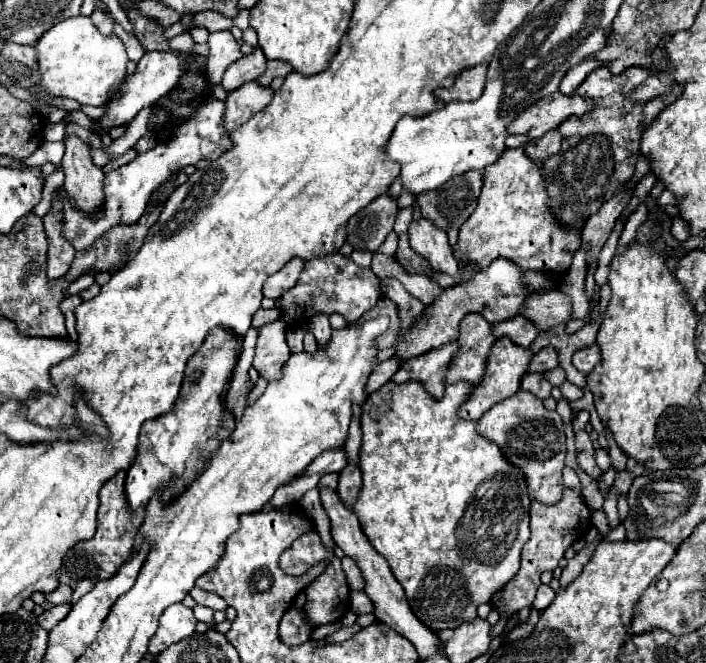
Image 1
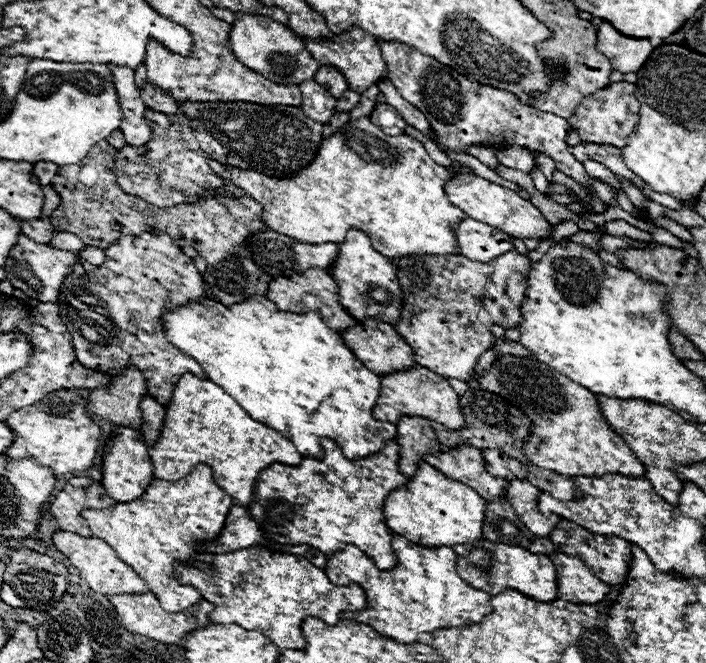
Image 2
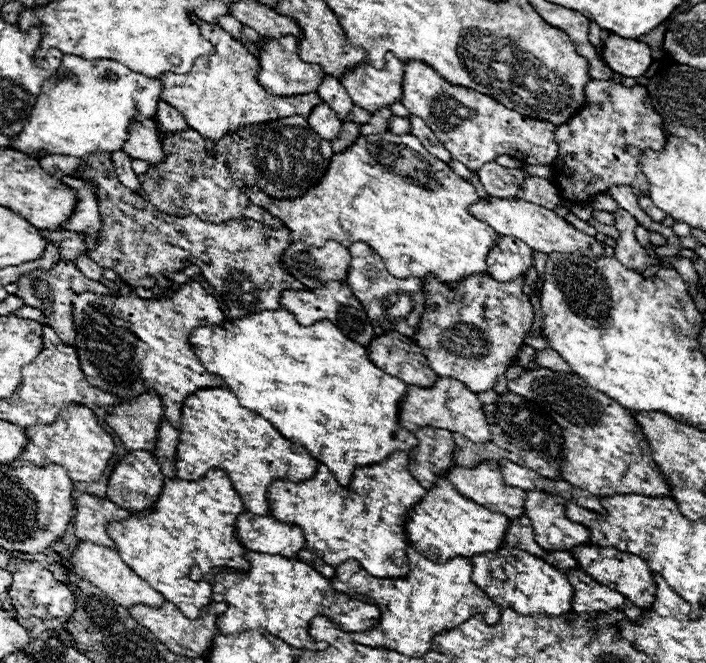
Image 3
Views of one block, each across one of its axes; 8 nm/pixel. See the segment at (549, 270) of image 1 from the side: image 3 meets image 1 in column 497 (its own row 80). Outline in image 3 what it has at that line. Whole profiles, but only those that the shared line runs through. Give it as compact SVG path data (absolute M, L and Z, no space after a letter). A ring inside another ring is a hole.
M196 20L196 22L200 24L200 30L202 30L204 40L208 40L210 44L214 44L216 54L214 56L202 56L202 58L198 58L194 62L192 70L186 72L186 74L166 72L166 74L160 76L160 82L162 82L162 100L166 104L174 106L186 118L188 126L192 130L196 130L198 134L202 134L208 142L218 142L224 134L238 132L242 126L250 126L250 124L266 124L266 122L272 122L272 120L288 118L292 114L298 114L298 116L308 118L310 112L322 102L316 92L304 94L304 96L292 96L292 98L282 98L282 96L268 94L258 84L258 60L244 48L244 44L240 44L230 34L226 34L218 24L204 24L200 20Z

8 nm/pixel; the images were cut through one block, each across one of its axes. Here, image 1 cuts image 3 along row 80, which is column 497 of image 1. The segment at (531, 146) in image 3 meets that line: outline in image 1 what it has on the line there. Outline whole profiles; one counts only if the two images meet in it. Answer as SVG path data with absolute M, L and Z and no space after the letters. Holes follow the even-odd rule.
M516 392L514 396L494 404L480 420L478 434L494 442L504 458L520 468L528 484L530 500L542 504L556 504L562 498L562 468L566 456L566 436L562 418L556 412L548 412L542 400L530 396L530 392ZM560 490L560 496L558 496Z

